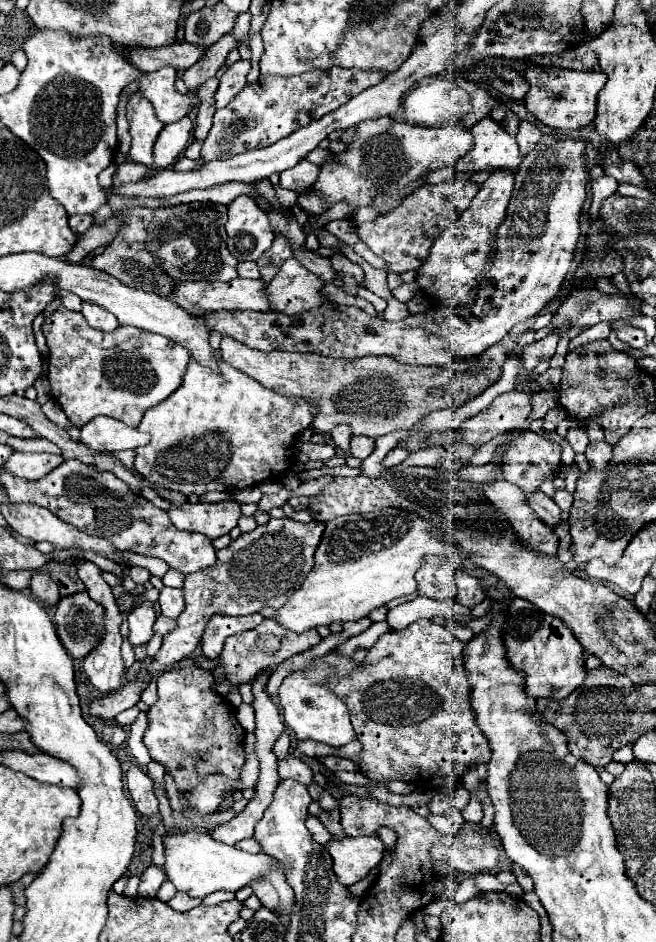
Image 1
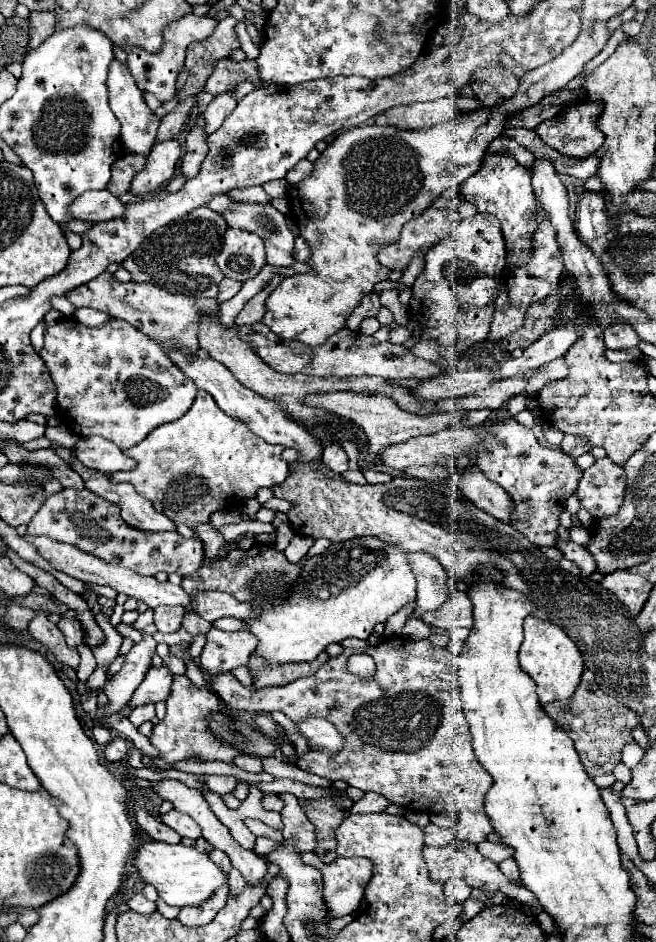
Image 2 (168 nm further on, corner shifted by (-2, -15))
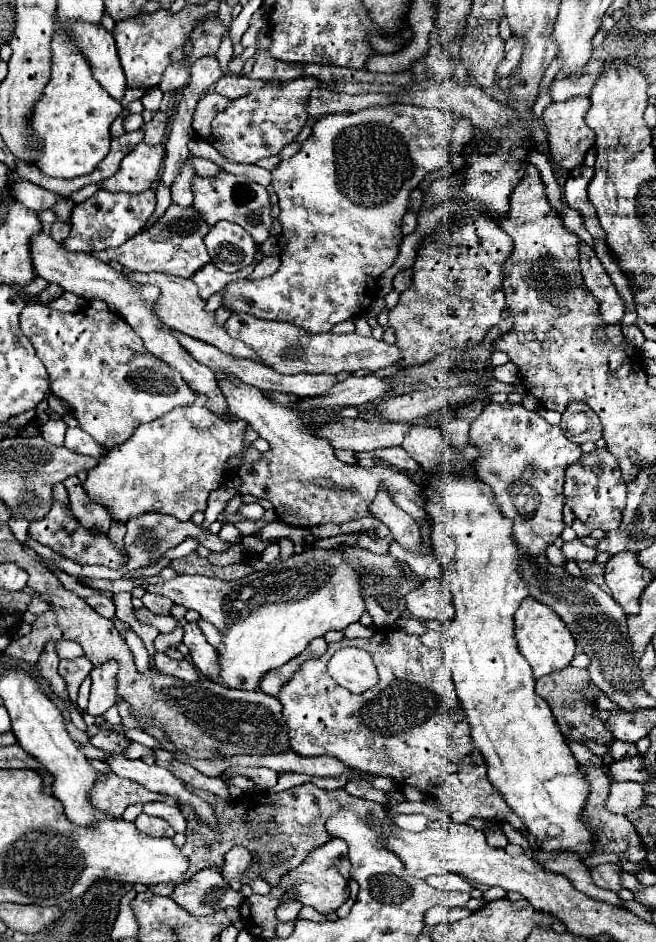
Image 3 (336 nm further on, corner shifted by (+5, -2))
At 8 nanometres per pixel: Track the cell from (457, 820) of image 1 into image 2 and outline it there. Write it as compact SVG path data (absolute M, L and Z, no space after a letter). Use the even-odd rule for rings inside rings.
M428 824L424 828L424 842L426 846L446 846L454 840L454 830L452 828L440 828L436 824Z

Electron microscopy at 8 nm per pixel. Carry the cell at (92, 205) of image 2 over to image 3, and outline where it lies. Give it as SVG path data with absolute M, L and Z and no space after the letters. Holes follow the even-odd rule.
M11 179L11 193L15 195L15 199L19 199L19 203L23 203L31 211L51 209L55 205L55 201L61 197L61 195L47 191L25 179Z

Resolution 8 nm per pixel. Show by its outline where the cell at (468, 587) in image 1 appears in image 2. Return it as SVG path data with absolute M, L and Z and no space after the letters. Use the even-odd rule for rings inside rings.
M452 592L450 598L444 602L444 606L436 612L426 612L422 620L428 626L440 628L440 630L456 630L456 628L472 628L474 614L472 614L472 602L466 592Z

